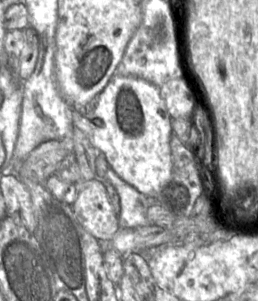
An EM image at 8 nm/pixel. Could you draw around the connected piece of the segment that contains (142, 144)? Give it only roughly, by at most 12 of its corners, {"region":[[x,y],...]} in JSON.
{"region":[[114,74],[73,108],[109,167],[148,198],[169,183],[159,87]]}

